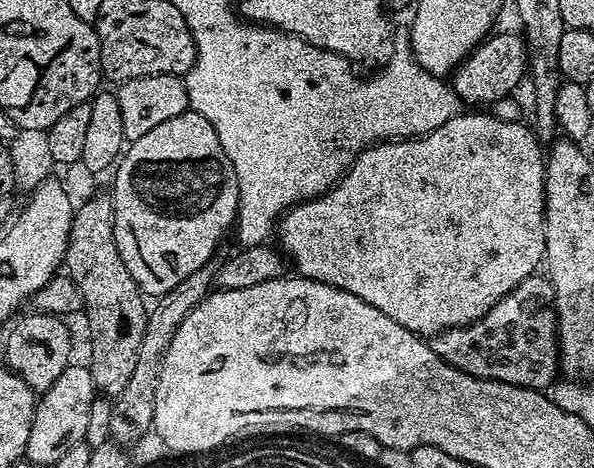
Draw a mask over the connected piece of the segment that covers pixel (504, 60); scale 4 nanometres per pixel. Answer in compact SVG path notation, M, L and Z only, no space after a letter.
M520 33L497 34L485 39L460 62L451 75L451 87L462 103L474 102L474 107L485 108L510 97L513 89L526 81L529 72L529 43Z

